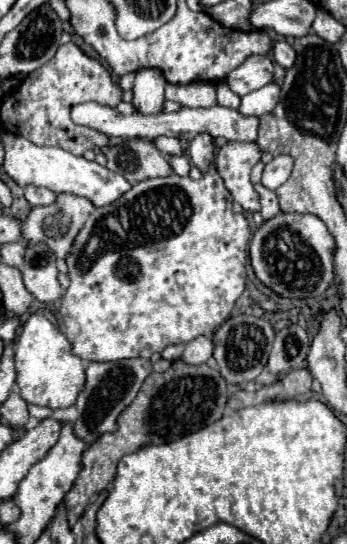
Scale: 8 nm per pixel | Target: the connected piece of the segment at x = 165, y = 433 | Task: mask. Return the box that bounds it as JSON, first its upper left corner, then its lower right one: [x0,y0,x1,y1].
[64,360,228,528]

